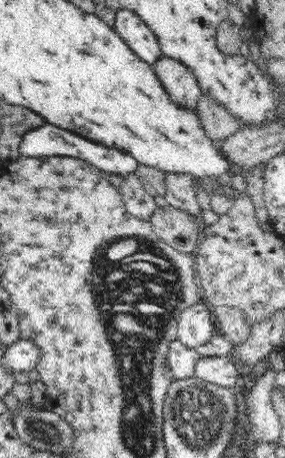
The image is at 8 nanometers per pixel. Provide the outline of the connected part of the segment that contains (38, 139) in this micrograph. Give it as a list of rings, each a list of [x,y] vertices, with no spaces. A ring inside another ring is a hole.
[[[50,123],[41,125],[40,127],[30,129],[24,133],[22,141],[19,145],[20,155],[24,157],[48,158],[52,156],[75,157],[87,161],[89,164],[95,165],[100,171],[114,176],[126,177],[134,174],[139,163],[118,149],[106,148],[102,144],[96,144],[86,138],[80,137],[68,130],[56,127]]]

